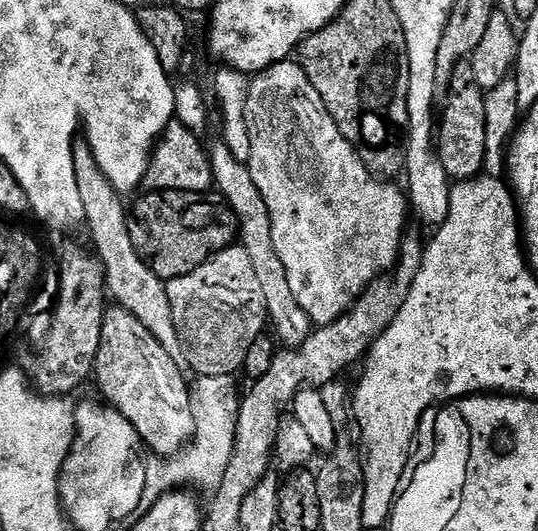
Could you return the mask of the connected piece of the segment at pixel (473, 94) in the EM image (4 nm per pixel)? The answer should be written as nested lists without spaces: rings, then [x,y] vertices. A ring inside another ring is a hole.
[[[471,62],[459,64],[454,72],[454,78],[450,80],[450,86],[446,93],[448,105],[444,108],[444,114],[438,118],[438,158],[446,170],[446,174],[453,181],[463,182],[474,180],[484,172],[484,159],[486,158],[486,90],[478,86],[474,78],[474,66]]]

